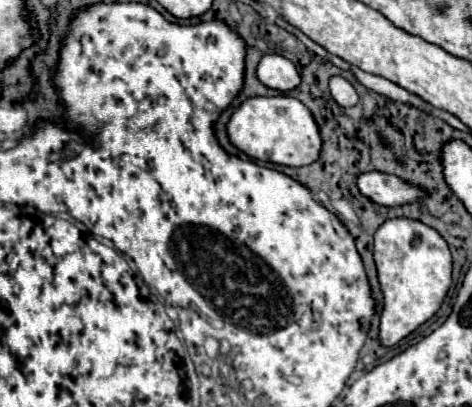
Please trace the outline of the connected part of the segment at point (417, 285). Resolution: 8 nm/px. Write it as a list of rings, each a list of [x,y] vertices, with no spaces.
[[[388,219],[374,235],[374,261],[384,293],[380,343],[392,347],[440,309],[452,283],[452,255],[444,237],[422,221]]]

